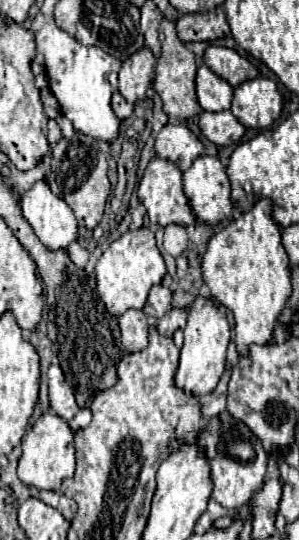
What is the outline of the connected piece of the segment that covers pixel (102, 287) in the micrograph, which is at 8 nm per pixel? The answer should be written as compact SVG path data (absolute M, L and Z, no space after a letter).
M139 227L133 231L123 233L117 241L113 241L101 255L95 267L97 275L97 291L107 307L107 311L115 317L125 313L127 309L135 307L141 309L147 301L149 289L159 285L165 277L165 261L155 245L155 233L149 227Z

